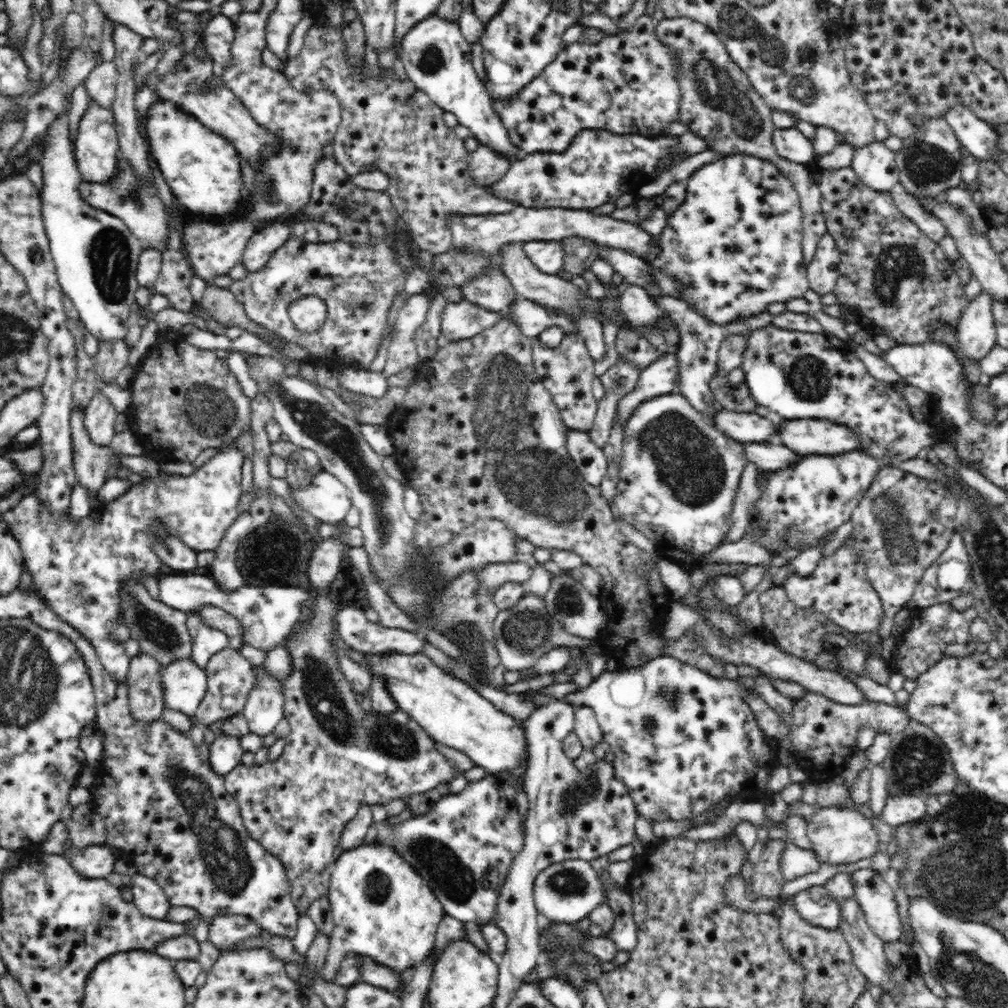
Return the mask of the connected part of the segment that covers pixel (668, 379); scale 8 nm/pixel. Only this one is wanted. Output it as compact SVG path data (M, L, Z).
M671 350L641 370L636 386L622 400L619 400L612 418L612 424L620 423L622 429L633 410L650 397L662 396L674 391L674 380L679 376L679 363Z

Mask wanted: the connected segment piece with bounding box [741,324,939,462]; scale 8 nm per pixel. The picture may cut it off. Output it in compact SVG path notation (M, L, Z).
M774 324L766 327L752 325L750 333L746 335L746 352L741 367L750 394L757 404L778 412L788 420L826 419L844 423L860 435L860 448L856 449L868 453L879 462L882 462L885 455L896 458L896 461L916 459L921 456L920 452L924 448L935 444L939 428L926 421L916 421L906 399L888 383L874 379L848 342L826 331L811 333L782 330Z

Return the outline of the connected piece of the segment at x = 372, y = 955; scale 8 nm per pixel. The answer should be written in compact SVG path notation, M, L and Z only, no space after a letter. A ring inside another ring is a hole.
M374 842L363 843L356 848L342 851L335 859L330 875L328 897L334 926L329 936L327 964L322 970L322 977L326 983L335 983L342 962L351 954L370 958L375 963L388 966L399 974L402 974L406 968L420 965L430 956L436 941L438 925L445 915L442 903L430 889L430 885L422 879L420 873L392 847Z

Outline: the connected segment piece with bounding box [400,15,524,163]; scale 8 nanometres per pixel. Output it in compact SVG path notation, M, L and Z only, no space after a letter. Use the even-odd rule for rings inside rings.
M440 16L430 17L418 22L404 35L401 43L400 58L406 74L415 86L429 95L444 112L451 111L458 117L458 123L468 127L472 137L480 144L493 148L494 151L508 157L512 163L523 157L523 153L509 139L502 120L494 111L491 96L485 82L474 71L471 45L462 35L457 22L445 20Z

